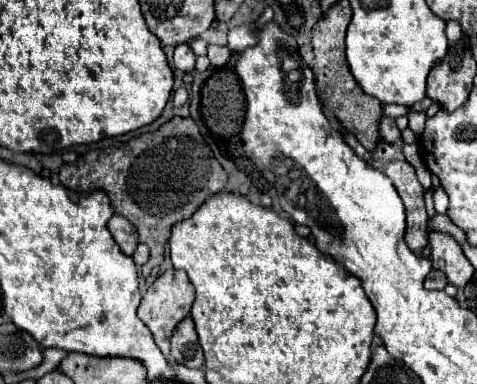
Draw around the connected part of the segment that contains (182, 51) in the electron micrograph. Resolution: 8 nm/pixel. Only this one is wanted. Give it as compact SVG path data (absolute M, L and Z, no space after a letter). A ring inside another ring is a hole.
M187 43L177 45L175 47L175 55L173 55L173 63L177 69L181 71L193 71L195 69L195 53L191 51L191 47Z

